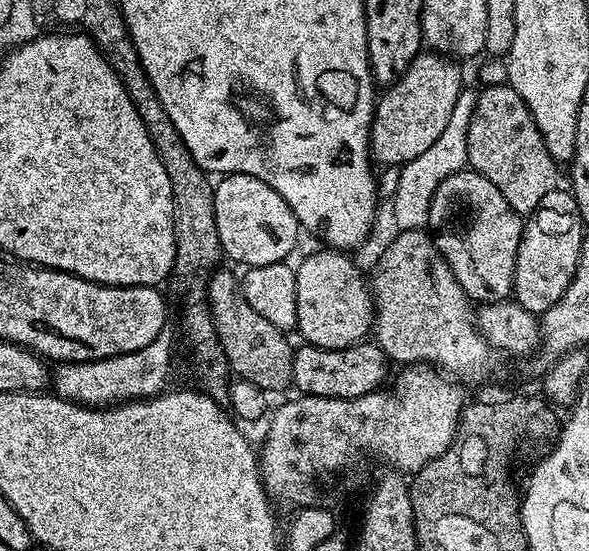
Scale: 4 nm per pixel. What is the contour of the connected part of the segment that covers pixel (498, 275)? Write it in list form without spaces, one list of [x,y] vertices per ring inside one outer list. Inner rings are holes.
[[[473,170],[445,178],[431,199],[428,228],[433,242],[467,296],[474,302],[480,300],[483,305],[505,301],[513,293],[516,254],[523,227],[523,217],[508,206],[508,198],[488,178]]]

